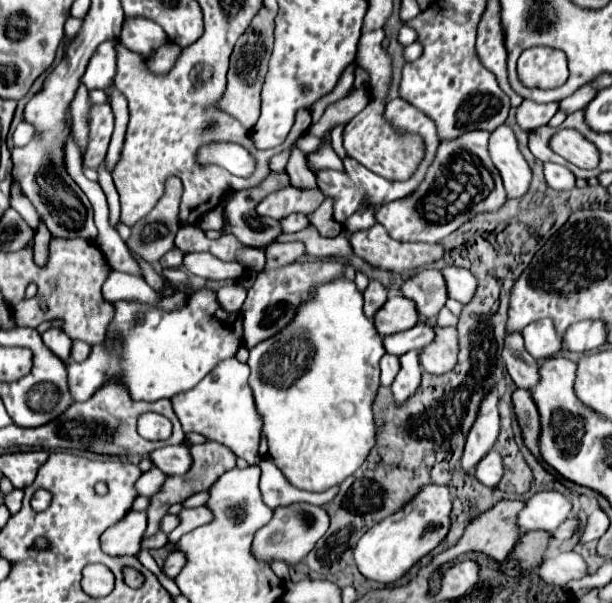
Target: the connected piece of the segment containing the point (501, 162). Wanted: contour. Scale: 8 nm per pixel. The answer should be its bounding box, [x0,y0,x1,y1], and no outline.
[488,125,532,197]

